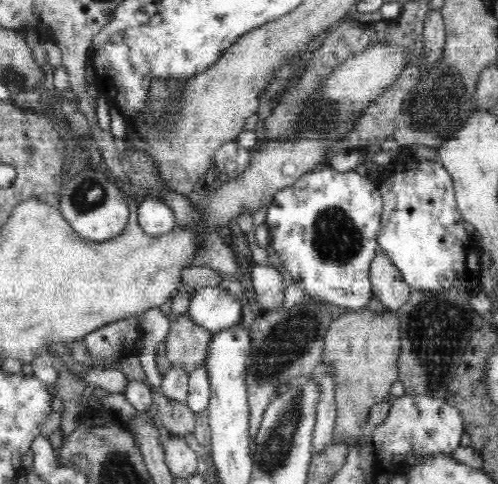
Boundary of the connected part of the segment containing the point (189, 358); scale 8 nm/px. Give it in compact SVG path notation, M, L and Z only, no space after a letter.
M187 311L167 326L170 329L165 339L168 361L188 374L192 373L196 367L205 363L213 333L196 325Z

